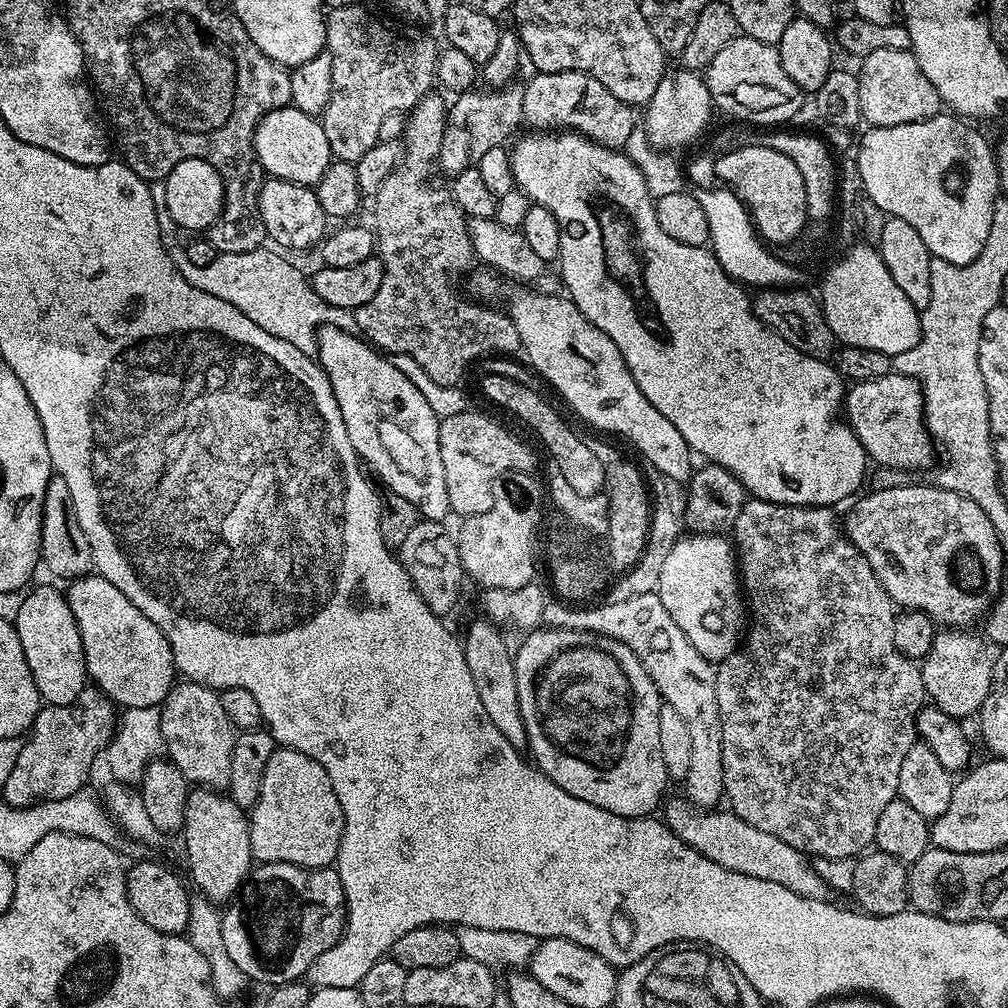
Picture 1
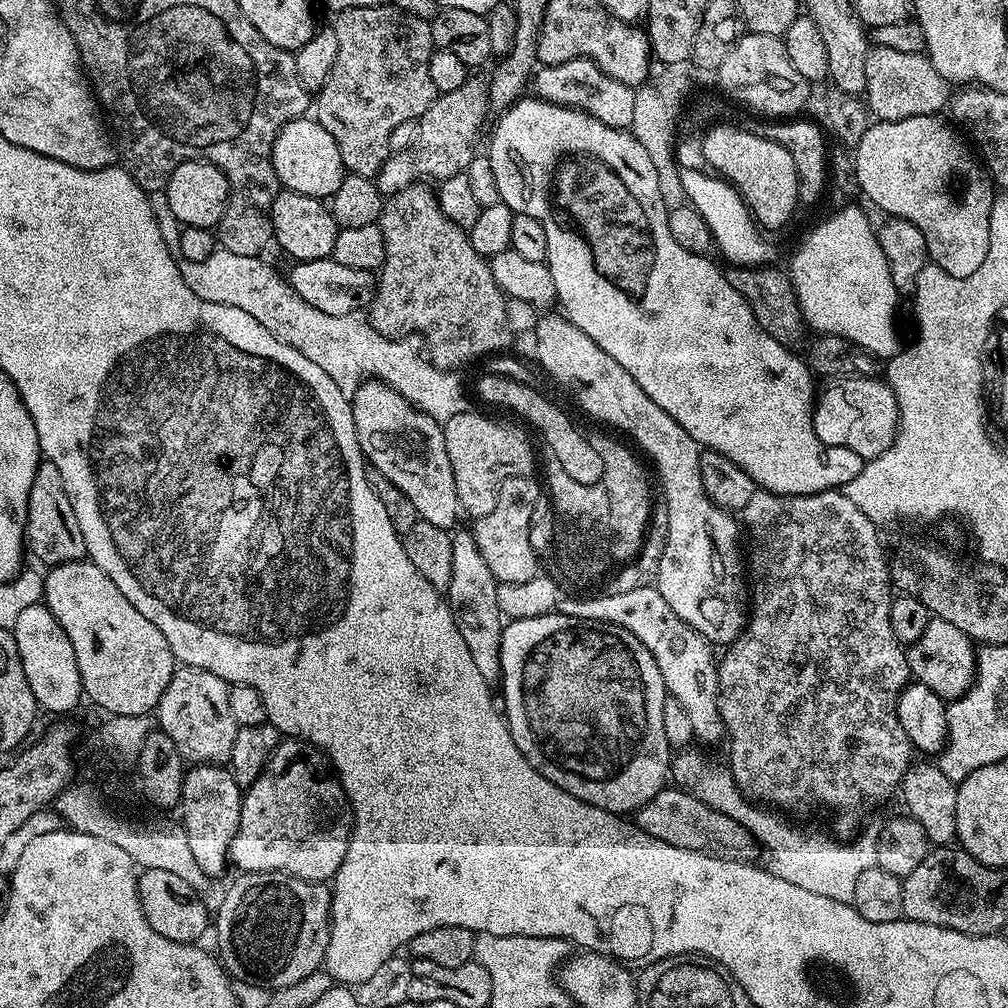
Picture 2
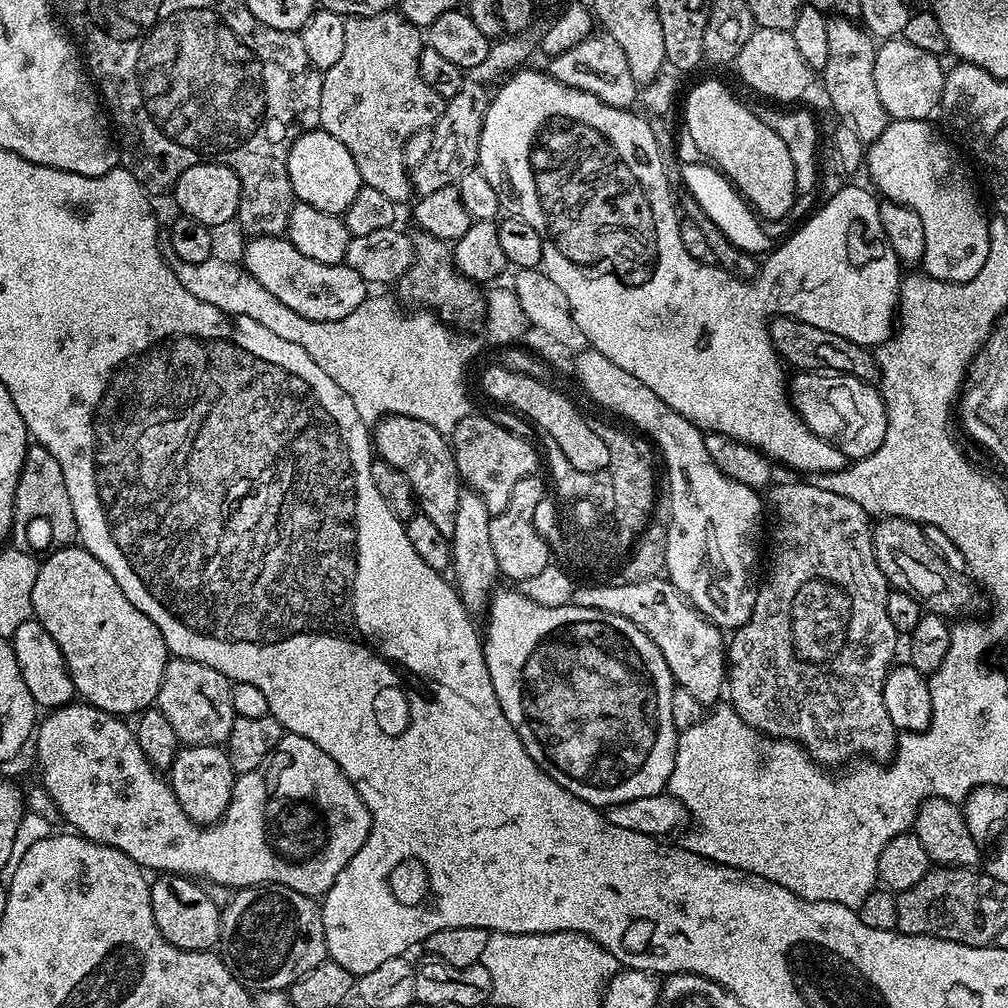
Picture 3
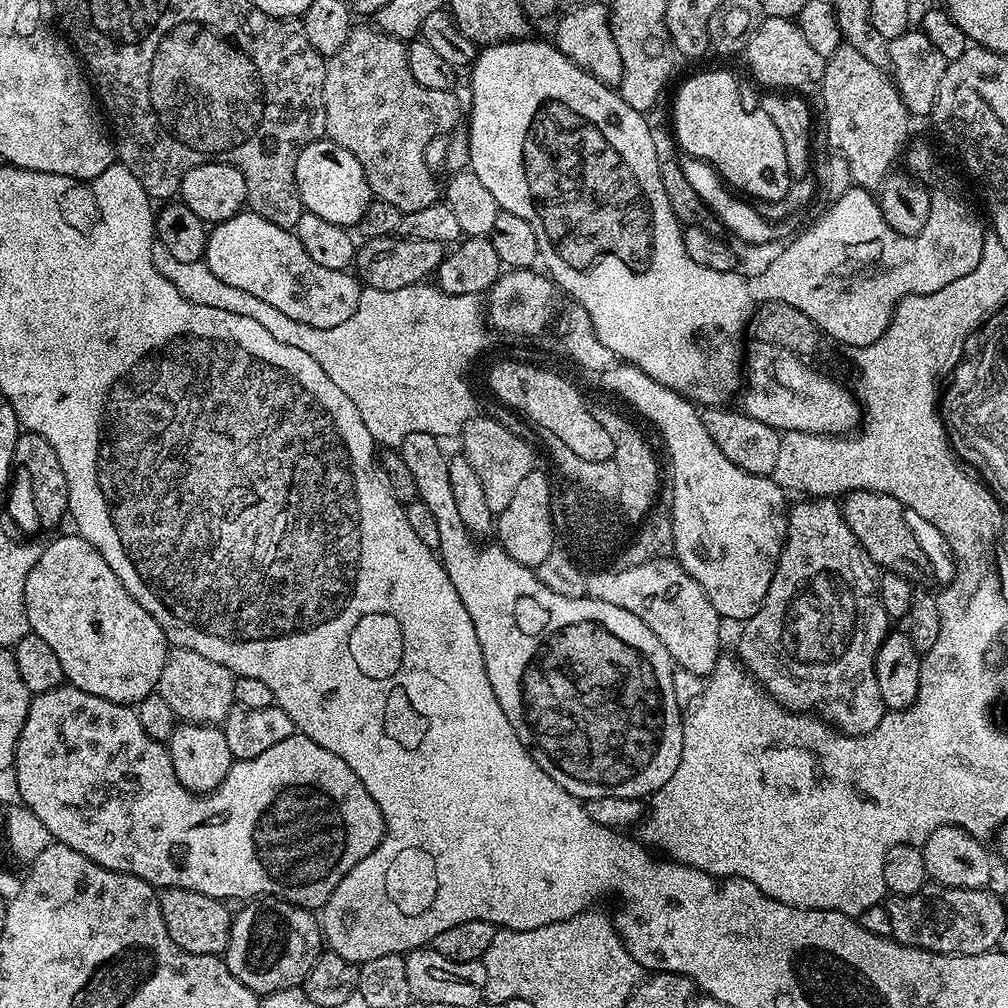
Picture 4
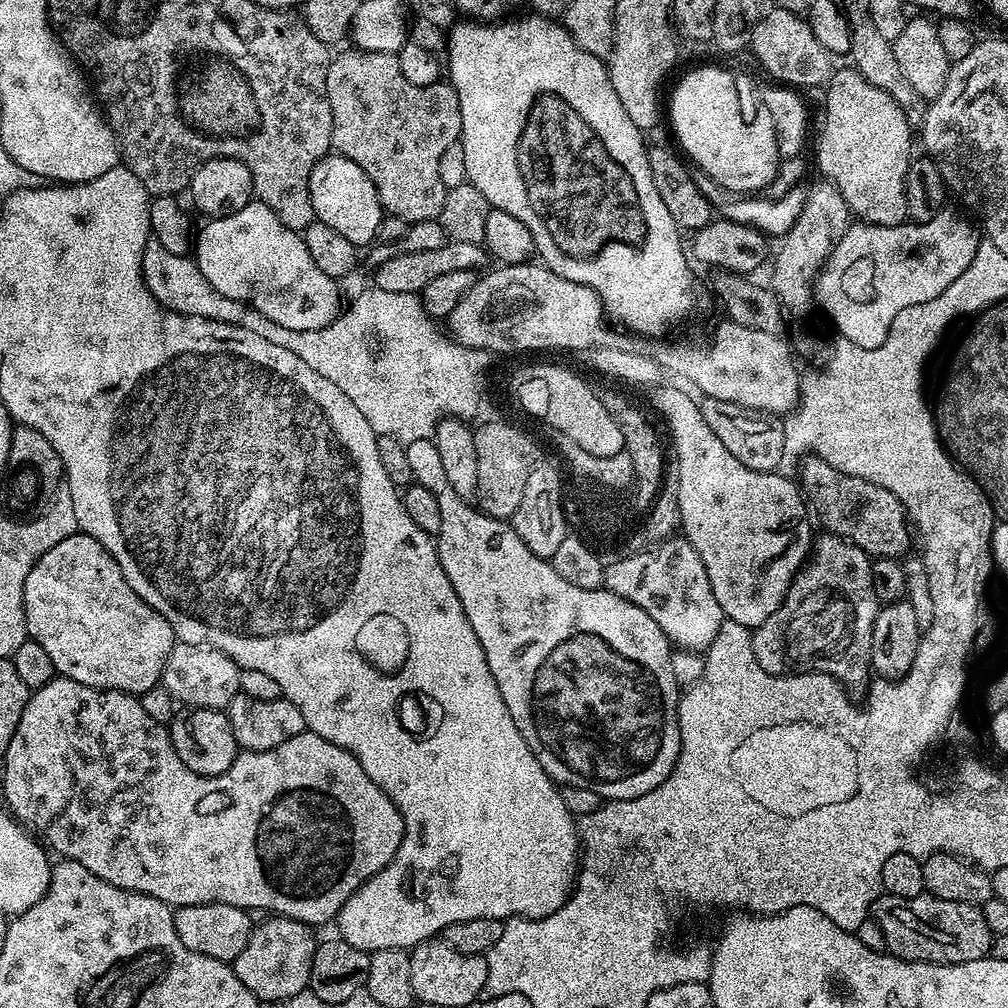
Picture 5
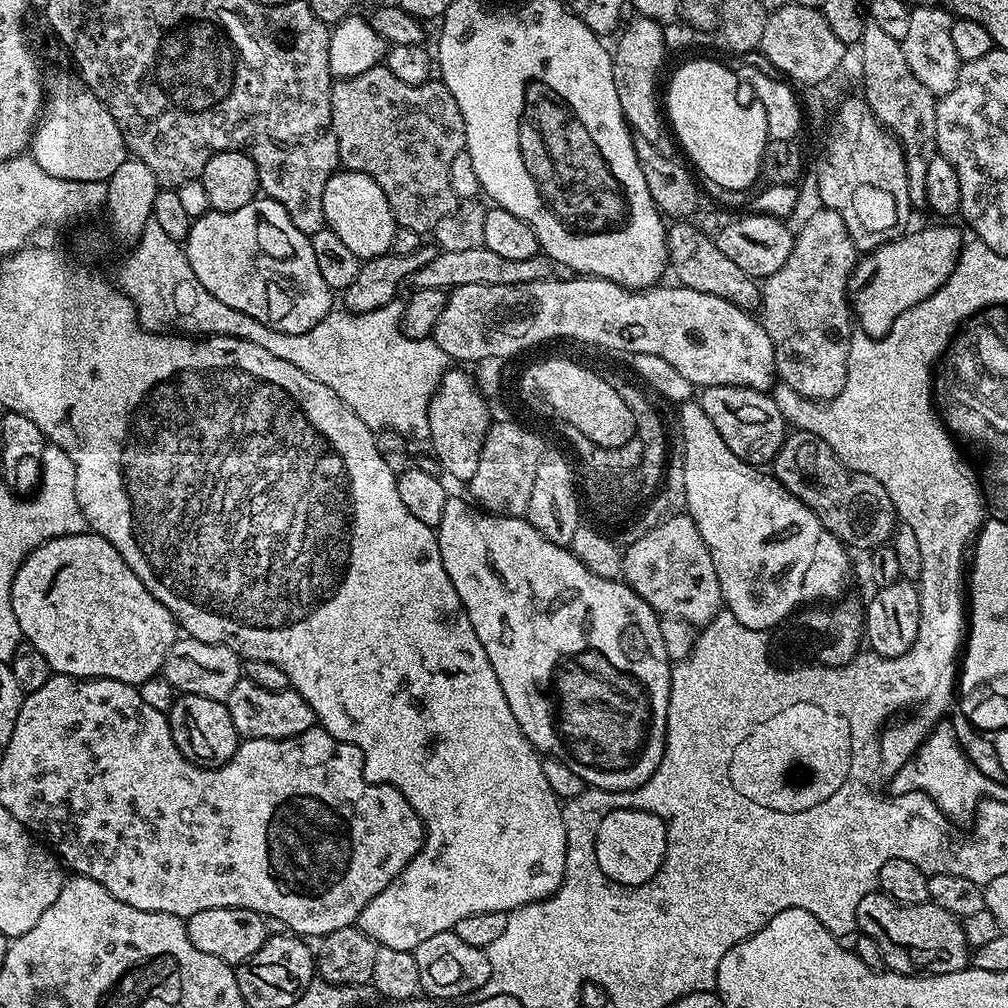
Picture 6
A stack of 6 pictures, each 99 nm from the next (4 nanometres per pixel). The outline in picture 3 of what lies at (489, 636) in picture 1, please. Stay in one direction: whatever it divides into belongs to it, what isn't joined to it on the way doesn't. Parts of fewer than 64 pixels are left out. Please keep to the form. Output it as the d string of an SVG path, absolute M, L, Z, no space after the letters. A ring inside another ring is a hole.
M461 487L456 494L456 513L454 514L454 534L450 537L452 546L451 575L456 575L454 587L460 596L464 608L469 614L487 613L492 603L496 580L500 576L498 558L494 558L494 549L490 542L490 510L486 510L486 502L472 488Z

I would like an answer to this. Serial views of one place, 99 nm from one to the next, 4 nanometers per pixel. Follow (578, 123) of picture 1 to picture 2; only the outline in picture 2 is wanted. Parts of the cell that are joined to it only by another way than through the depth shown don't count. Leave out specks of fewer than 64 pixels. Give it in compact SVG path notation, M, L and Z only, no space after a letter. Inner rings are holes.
M571 60L561 64L546 64L534 72L535 95L551 104L562 104L566 108L581 108L586 114L606 122L606 126L631 129L636 88L618 82L606 74L593 60Z

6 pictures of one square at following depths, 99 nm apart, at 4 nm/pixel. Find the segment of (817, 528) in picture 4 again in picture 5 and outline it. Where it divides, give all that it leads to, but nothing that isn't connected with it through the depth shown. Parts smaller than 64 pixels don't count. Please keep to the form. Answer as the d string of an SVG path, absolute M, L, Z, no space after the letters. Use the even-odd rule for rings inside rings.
M823 535L815 537L804 567L793 578L782 606L772 616L770 624L771 627L776 627L781 642L792 651L792 660L801 664L801 669L824 672L840 678L843 677L843 672L855 670L856 656L870 657L878 601L872 589L872 560L868 553L840 536Z

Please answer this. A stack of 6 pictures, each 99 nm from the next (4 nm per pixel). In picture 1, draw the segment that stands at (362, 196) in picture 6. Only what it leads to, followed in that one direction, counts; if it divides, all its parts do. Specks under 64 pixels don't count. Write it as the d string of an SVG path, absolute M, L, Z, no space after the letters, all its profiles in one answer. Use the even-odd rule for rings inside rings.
M276 108L260 119L254 134L256 157L269 177L289 180L295 184L316 186L324 179L328 165L334 160L330 142L326 142L326 130L317 117L302 114L302 110Z

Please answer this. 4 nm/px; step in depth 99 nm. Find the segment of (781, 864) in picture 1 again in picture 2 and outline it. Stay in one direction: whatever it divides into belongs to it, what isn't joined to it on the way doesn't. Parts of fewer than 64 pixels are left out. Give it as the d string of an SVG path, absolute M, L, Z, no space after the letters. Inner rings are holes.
M666 786L658 794L654 794L654 798L646 802L646 806L634 813L634 823L644 833L678 849L746 858L756 848L755 837L750 834L748 828L734 818L706 806L706 802L679 786Z

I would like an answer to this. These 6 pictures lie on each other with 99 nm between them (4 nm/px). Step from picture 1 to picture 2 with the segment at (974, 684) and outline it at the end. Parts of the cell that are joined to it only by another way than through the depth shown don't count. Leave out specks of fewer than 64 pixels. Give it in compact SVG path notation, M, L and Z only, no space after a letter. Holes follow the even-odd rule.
M937 616L926 626L922 638L918 642L907 645L908 670L919 683L930 686L934 694L938 694L945 702L956 700L965 696L976 681L976 653L974 641L962 634L958 626L946 622Z

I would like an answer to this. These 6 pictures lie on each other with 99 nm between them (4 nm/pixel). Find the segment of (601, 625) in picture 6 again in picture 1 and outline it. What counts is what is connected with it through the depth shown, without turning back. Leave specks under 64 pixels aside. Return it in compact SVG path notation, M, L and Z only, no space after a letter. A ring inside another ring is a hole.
M333 324L323 325L316 333L316 351L318 363L324 369L324 373L328 376L330 386L334 390L334 398L338 398L338 410L342 410L342 422L346 422L346 434L350 438L350 446L354 446L357 457L365 465L368 464L374 471L380 475L382 483L388 487L387 491L393 496L401 496L406 498L406 502L410 502L420 511L421 517L425 520L447 521L452 512L450 506L450 498L446 495L446 473L442 470L442 450L440 449L440 421L441 417L434 414L434 410L430 410L430 402L426 402L426 398L422 398L422 390L418 390L418 386L414 386L414 382L410 382L410 378L406 378L406 374L402 374L402 370L398 370L398 366L385 353L375 349L367 340L359 335L351 334L342 328L335 328ZM541 626L529 631L528 636L517 647L514 652L514 678L518 688L518 706L522 712L522 722L526 728L526 738L528 739L527 751L532 752L531 759L535 767L546 773L552 781L566 794L574 794L574 798L582 798L582 802L590 802L602 810L610 810L610 814L619 816L631 816L633 818L648 818L652 812L661 807L665 799L664 787L670 784L666 762L662 762L662 749L658 743L658 714L660 713L661 698L660 692L654 686L650 674L646 674L646 666L622 642L618 642L609 636L600 636L596 632L583 632L573 628L550 628Z

